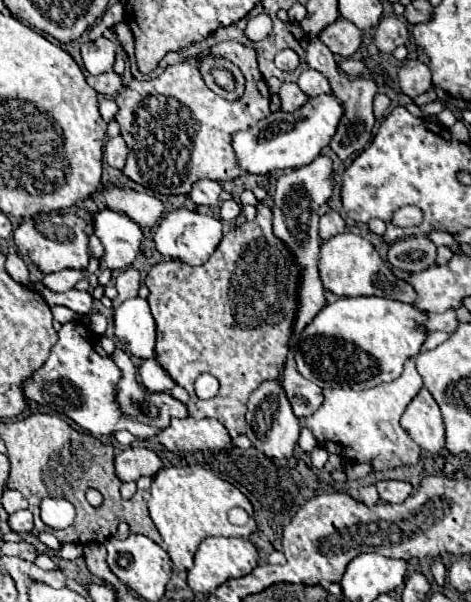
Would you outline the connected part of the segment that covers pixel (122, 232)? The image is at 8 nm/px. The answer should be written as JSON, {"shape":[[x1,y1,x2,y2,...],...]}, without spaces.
{"shape":[[110,209,94,213,92,225,106,251,102,263,112,271,130,267,144,239,142,229,130,217]]}

